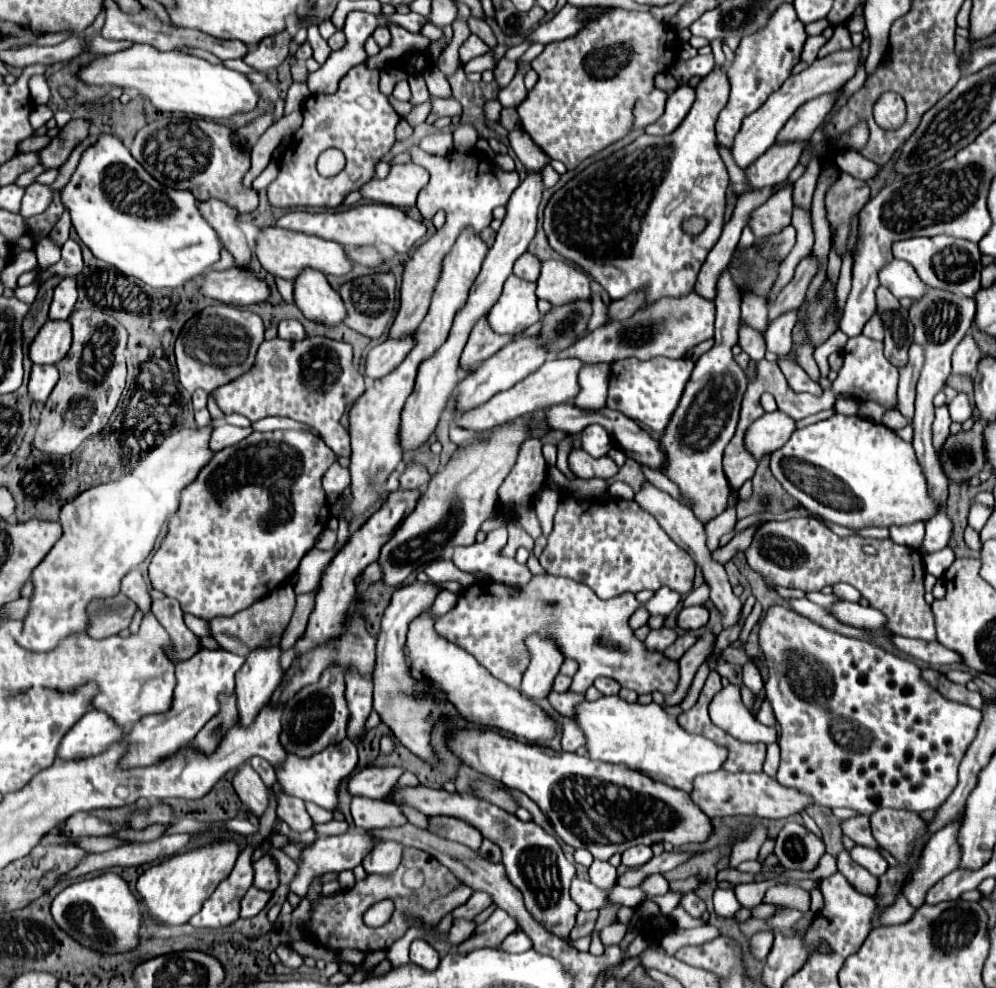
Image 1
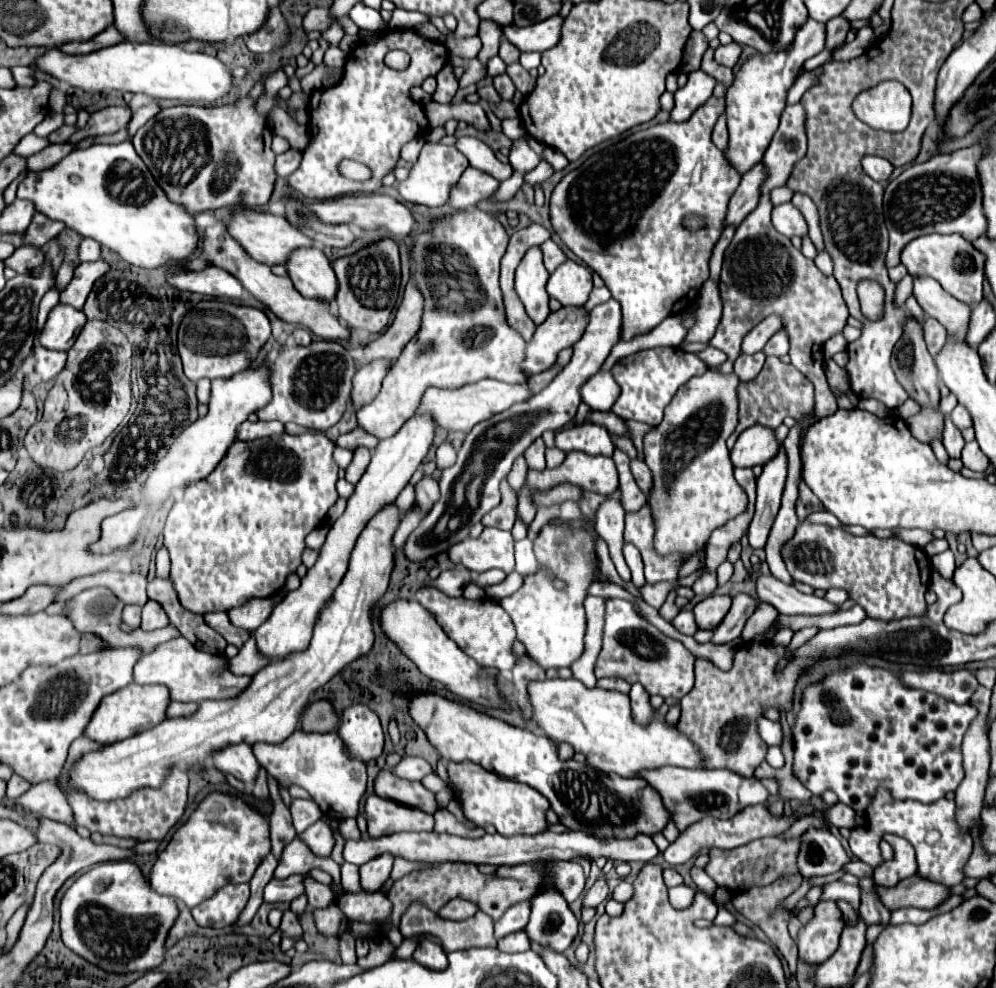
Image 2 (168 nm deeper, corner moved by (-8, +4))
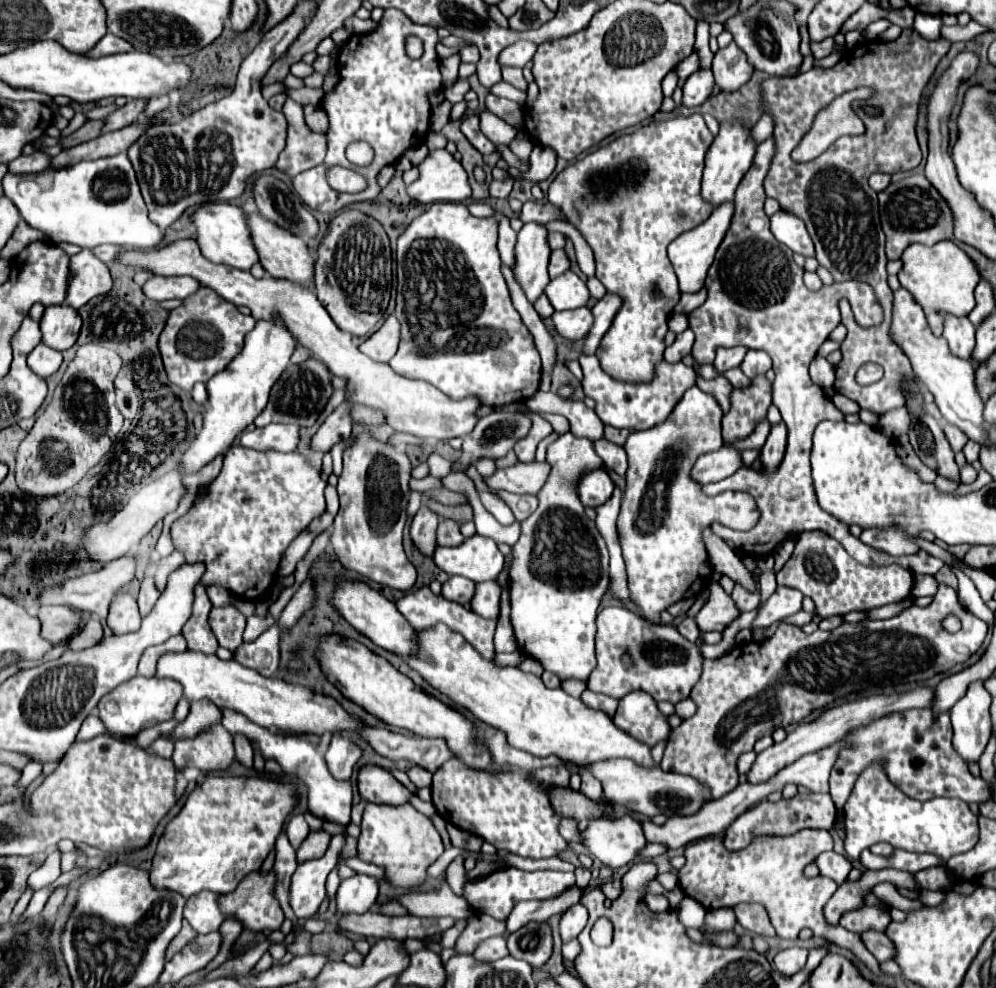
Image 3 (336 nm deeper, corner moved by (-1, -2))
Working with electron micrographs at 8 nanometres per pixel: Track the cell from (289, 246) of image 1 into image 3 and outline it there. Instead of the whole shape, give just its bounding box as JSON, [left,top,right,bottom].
[192,202,258,270]

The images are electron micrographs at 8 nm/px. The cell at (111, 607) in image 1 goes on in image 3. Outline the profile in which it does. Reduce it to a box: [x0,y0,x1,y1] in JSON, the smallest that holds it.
[38,606,82,644]

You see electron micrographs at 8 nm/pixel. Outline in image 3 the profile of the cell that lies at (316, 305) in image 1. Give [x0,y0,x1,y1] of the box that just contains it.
[248,212,314,286]

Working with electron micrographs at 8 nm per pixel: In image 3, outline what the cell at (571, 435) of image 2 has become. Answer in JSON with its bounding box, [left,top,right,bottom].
[510,432,608,680]

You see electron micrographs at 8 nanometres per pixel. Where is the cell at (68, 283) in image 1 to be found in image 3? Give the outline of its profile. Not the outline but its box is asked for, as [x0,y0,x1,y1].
[64,250,112,308]

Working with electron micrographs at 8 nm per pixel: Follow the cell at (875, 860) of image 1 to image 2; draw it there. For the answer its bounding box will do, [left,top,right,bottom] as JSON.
[849,788,973,886]

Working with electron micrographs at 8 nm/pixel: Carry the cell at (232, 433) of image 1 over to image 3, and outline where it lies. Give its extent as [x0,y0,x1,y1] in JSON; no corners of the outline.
[240,424,300,452]

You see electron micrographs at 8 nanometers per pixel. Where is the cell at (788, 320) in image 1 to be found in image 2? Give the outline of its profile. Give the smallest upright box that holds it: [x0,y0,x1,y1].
[763,330,789,358]

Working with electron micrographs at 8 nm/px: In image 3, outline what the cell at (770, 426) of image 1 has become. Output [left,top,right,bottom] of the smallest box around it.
[692,446,742,484]

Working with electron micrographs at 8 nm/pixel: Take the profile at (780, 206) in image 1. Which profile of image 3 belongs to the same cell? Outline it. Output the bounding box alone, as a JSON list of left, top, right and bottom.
[770,210,814,256]

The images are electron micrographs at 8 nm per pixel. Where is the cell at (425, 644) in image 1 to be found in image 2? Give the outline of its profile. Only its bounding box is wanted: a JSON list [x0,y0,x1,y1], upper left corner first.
[381,600,505,708]

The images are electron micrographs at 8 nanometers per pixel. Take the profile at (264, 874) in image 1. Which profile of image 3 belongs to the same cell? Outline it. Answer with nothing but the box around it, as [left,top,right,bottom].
[296,830,330,864]

